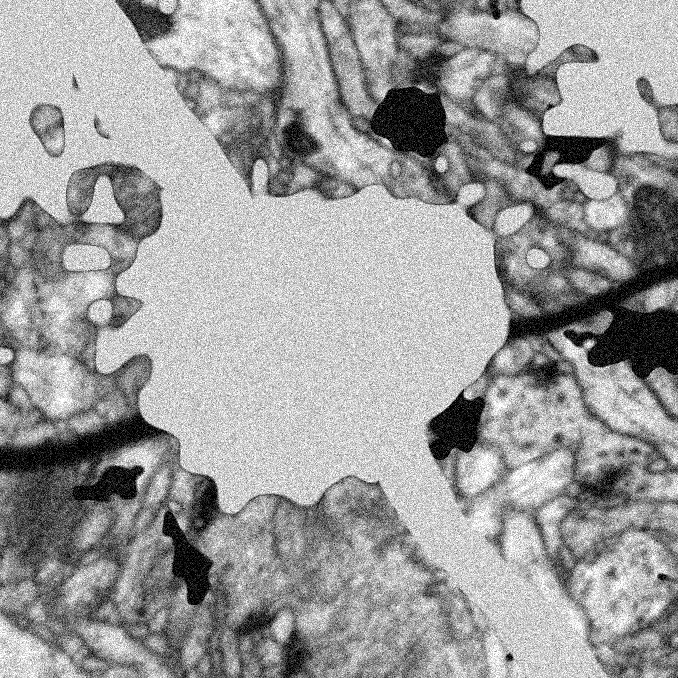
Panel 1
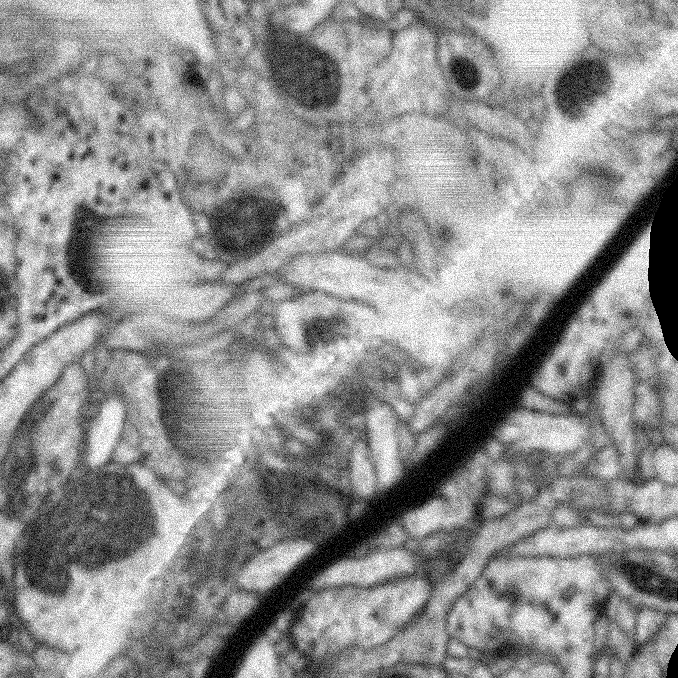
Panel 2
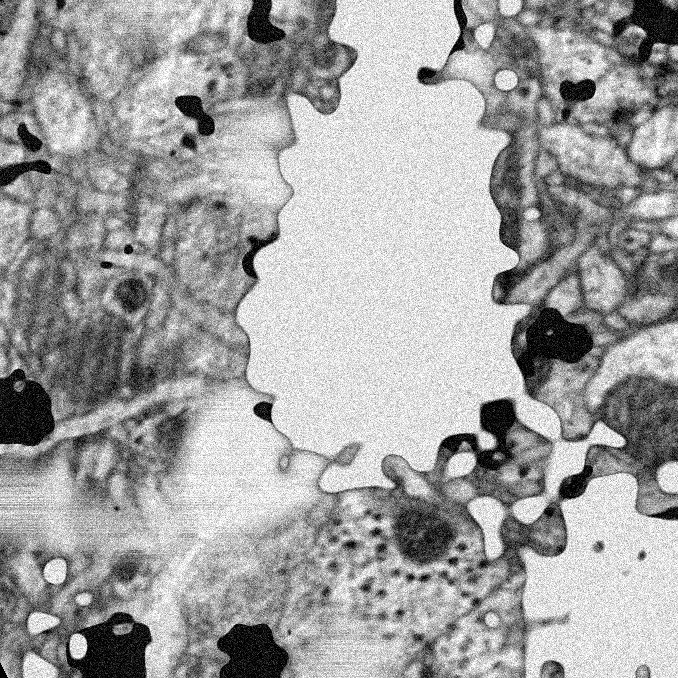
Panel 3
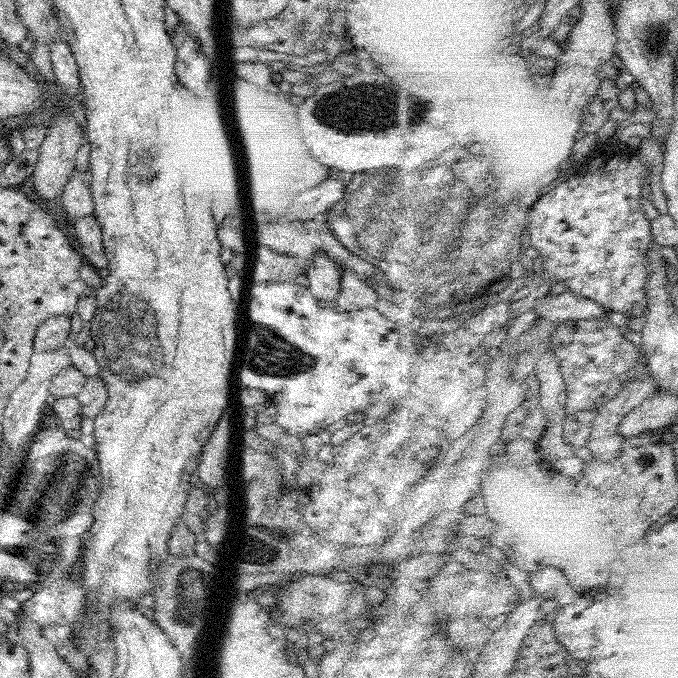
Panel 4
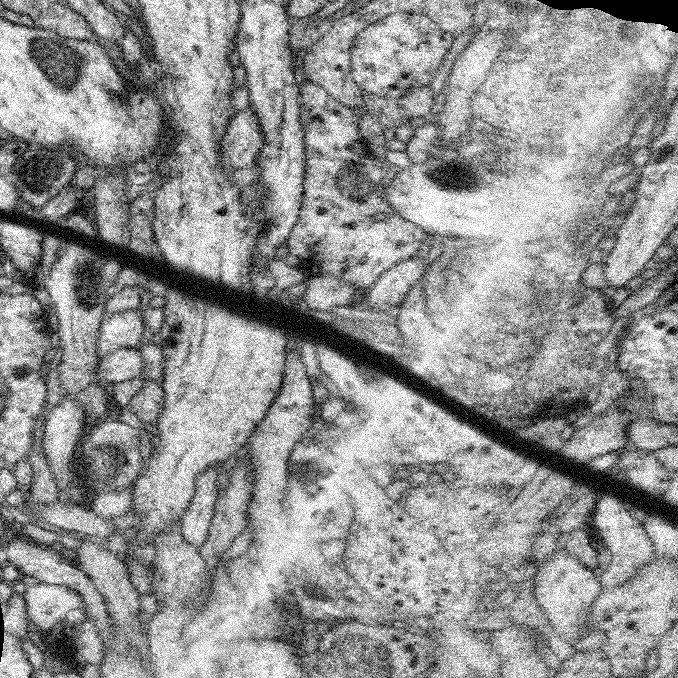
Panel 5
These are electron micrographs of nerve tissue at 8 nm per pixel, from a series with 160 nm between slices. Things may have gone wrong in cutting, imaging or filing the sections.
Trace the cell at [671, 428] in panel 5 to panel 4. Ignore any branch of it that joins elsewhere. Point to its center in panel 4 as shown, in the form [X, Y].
[569, 306]

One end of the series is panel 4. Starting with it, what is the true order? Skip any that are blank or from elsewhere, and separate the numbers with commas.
4, 5, 1, 3, 2

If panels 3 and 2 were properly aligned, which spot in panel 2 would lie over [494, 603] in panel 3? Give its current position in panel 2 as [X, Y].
[9, 278]

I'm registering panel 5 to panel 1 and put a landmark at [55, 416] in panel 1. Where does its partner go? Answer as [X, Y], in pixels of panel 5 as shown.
[594, 589]

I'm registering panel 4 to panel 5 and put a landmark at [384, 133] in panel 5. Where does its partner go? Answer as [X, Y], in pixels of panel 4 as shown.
[260, 73]

